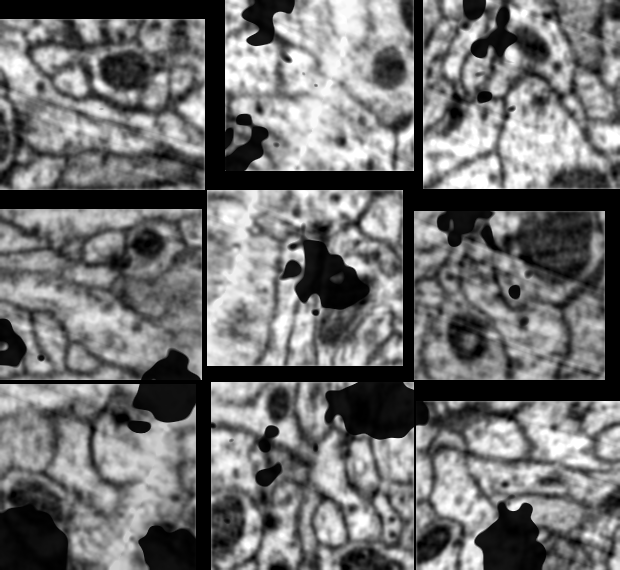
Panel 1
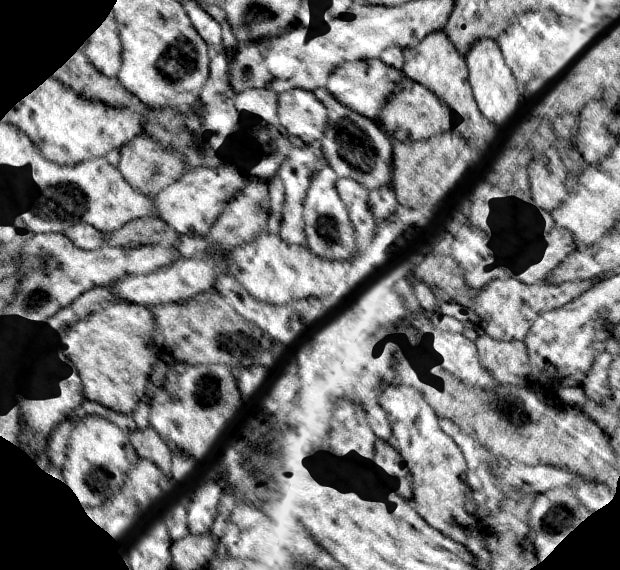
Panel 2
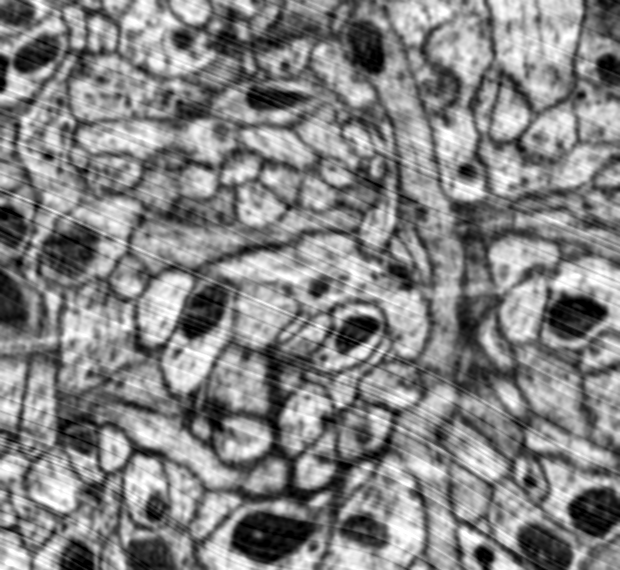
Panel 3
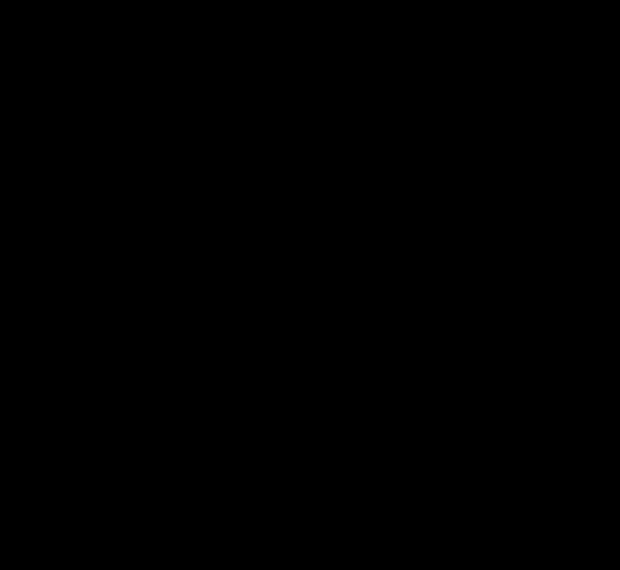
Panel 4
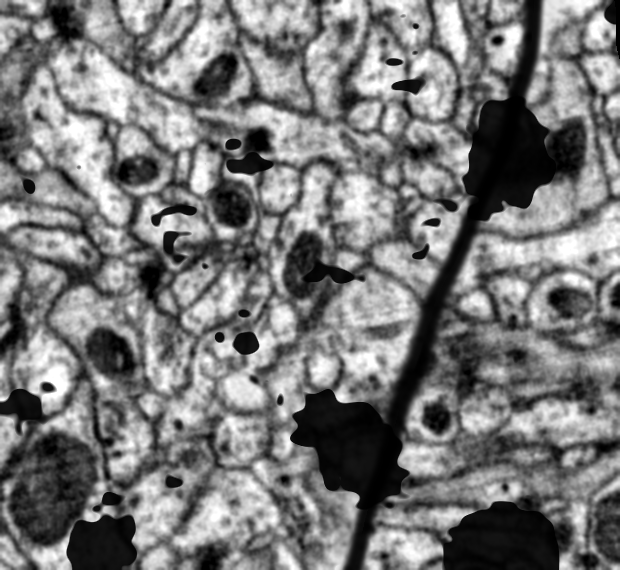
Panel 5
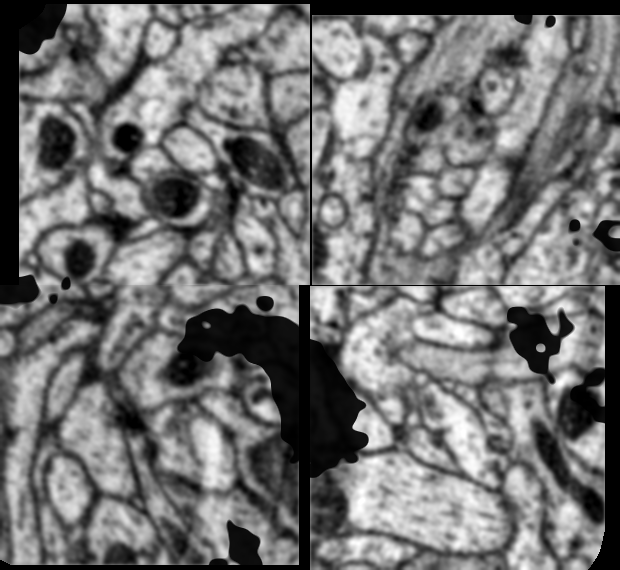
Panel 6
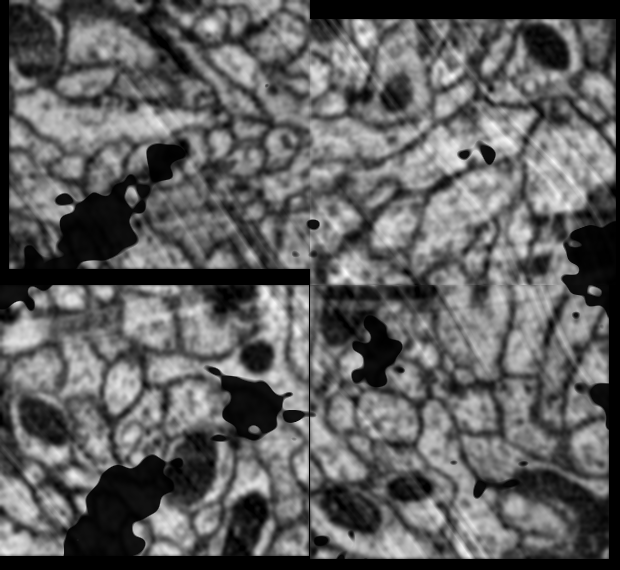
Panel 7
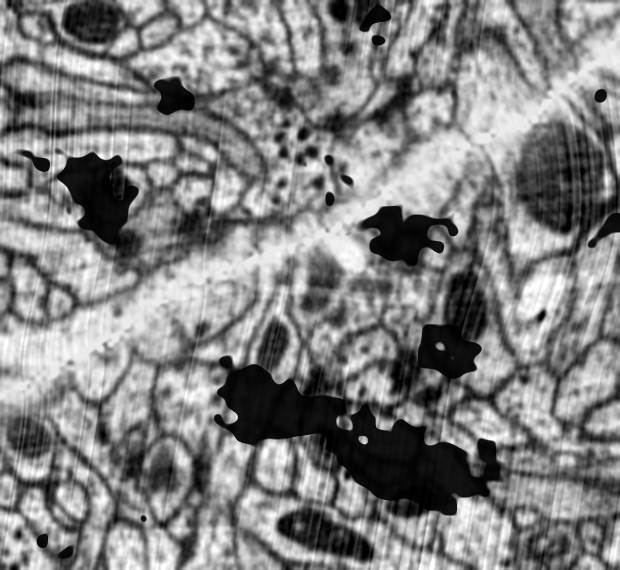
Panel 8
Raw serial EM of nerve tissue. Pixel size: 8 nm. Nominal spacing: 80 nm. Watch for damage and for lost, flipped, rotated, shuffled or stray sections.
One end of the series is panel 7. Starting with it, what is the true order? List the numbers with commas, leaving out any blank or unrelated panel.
7, 1, 8, 5, 6, 2, 3

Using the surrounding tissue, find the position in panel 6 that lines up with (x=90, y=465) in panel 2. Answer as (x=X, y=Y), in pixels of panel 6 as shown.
(x=113, y=555)

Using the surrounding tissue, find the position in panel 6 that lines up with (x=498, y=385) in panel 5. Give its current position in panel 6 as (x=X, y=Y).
(x=488, y=70)

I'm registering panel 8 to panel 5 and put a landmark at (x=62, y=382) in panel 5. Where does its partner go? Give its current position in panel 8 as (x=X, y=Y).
(x=527, y=295)

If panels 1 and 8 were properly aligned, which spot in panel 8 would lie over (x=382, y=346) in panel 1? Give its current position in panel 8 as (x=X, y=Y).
(x=371, y=342)

